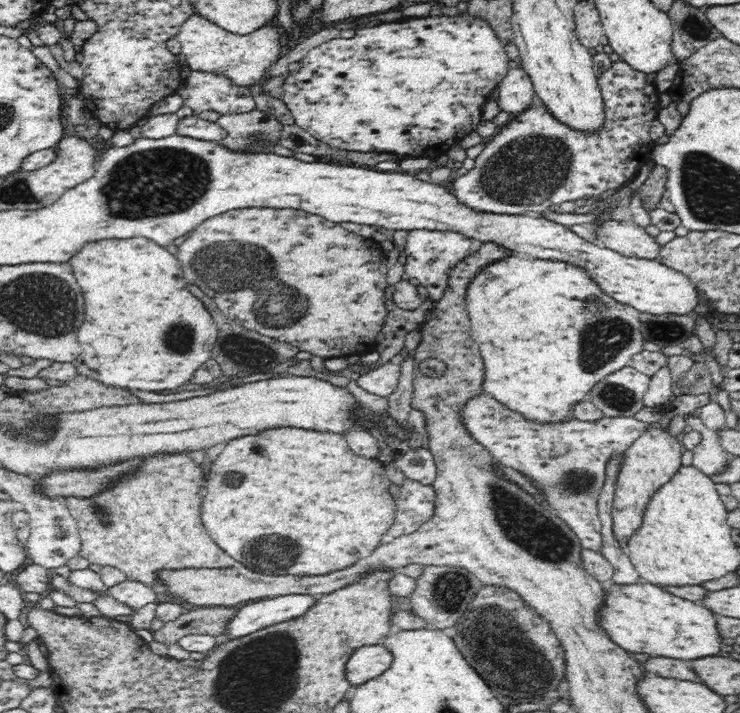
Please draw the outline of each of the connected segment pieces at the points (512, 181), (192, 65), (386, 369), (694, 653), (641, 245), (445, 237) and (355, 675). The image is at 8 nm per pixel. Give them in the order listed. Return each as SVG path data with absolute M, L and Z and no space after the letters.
M620 59L619 62L612 63L611 67L612 68L604 72L600 78L597 78L605 106L605 121L603 127L597 133L574 131L574 129L570 129L566 124L560 123L560 121L554 119L554 115L546 111L544 106L539 108L529 107L519 115L512 117L505 126L499 128L496 134L485 141L482 154L480 154L478 158L475 158L475 167L468 171L467 174L459 176L458 179L454 179L452 186L448 186L448 188L454 188L452 192L454 192L454 197L458 199L458 203L474 208L474 210L478 212L488 212L497 215L539 215L544 213L547 209L556 208L558 205L562 204L562 202L570 202L570 200L578 200L578 198L584 198L589 201L600 198L601 194L606 192L606 190L612 190L612 188L626 185L630 180L634 179L640 167L649 159L652 148L656 145L656 142L650 138L650 127L654 120L657 119L657 114L661 110L661 101L664 97L656 89L654 82L646 82L646 74L633 70L630 65L626 65L622 59Z
M196 14L182 24L175 38L181 44L180 53L185 56L190 71L228 77L234 85L244 87L251 87L264 80L270 66L285 52L280 45L280 34L272 24L263 26L249 35L240 36Z
M402 349L396 356L393 356L386 364L360 375L357 379L358 386L361 386L370 394L377 394L383 398L395 392L399 378L402 361L406 358L406 351Z
M646 582L606 585L599 624L624 650L650 656L696 660L704 656L716 656L720 652L720 644L723 644L723 637L718 634L716 616L708 608L696 606L694 602L682 600L670 594L670 591Z
M610 219L595 228L599 244L618 252L627 257L638 257L646 260L658 260L662 244L658 244L656 239L648 234L644 227L636 225L635 222L616 221Z
M410 230L402 250L406 253L405 273L416 279L430 293L429 299L442 299L448 284L449 273L469 255L472 238L453 230Z
M383 644L357 648L346 663L347 679L358 687L380 676L393 661L393 654Z

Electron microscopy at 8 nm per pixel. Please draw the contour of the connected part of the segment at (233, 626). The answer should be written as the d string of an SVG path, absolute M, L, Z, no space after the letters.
M286 595L260 599L239 606L234 616L228 620L226 628L222 630L222 635L217 637L217 644L298 618L314 604L315 599L313 595Z

